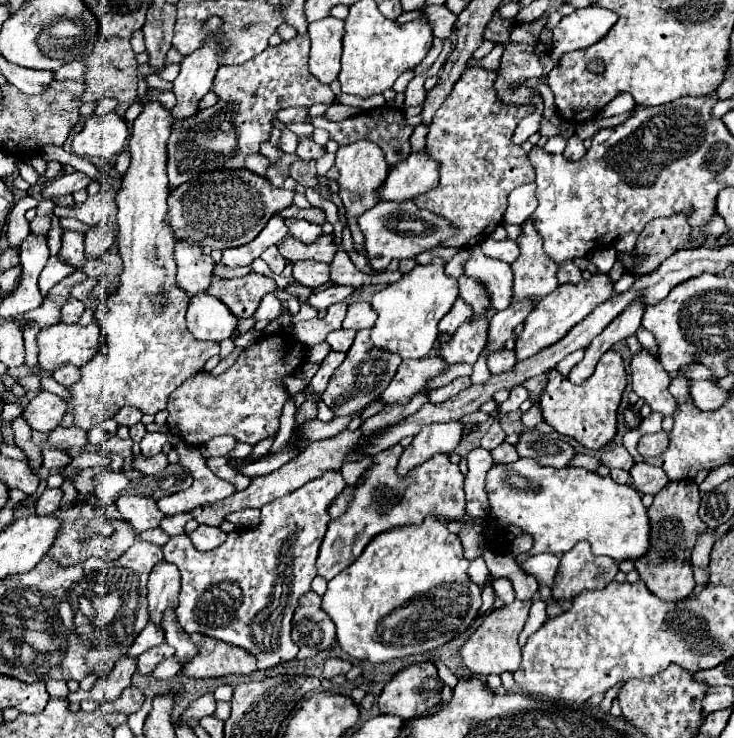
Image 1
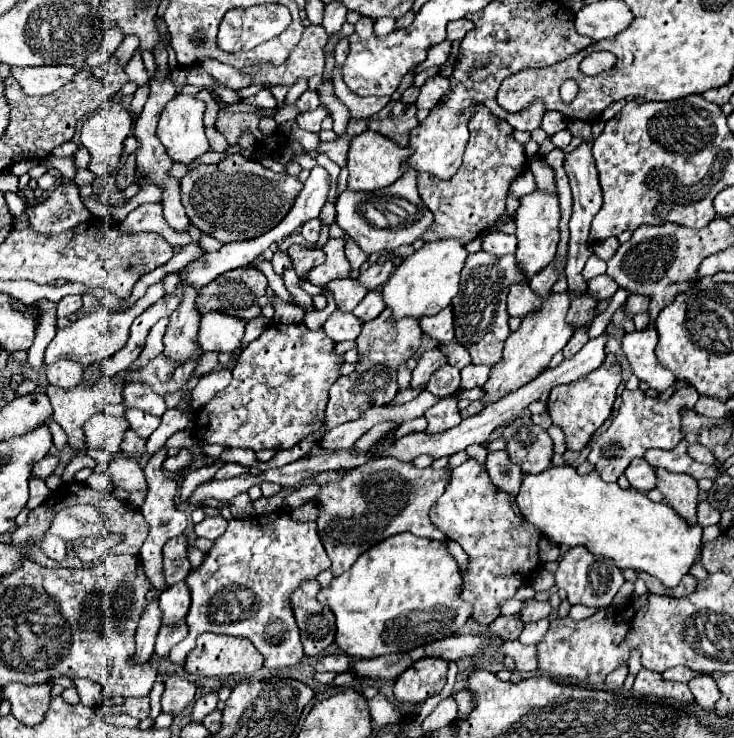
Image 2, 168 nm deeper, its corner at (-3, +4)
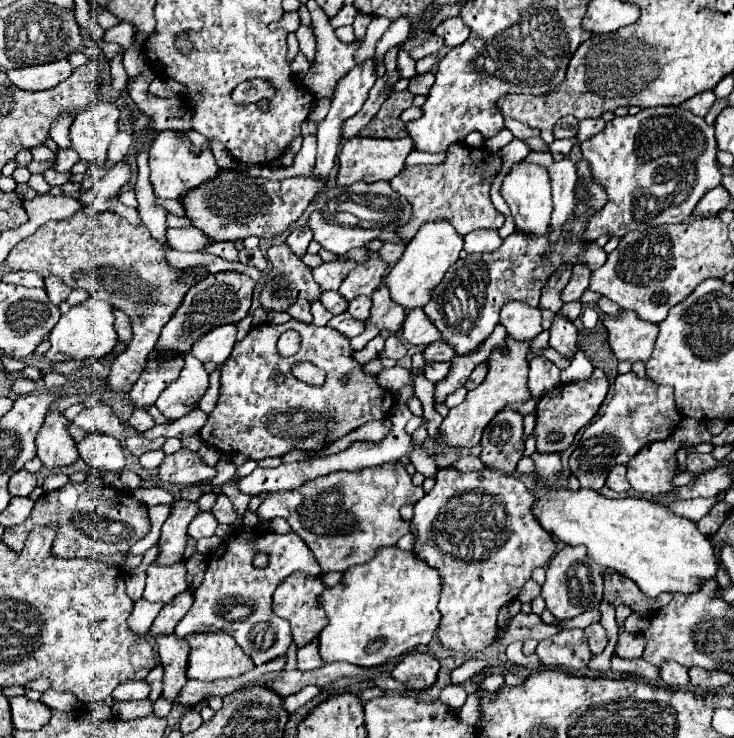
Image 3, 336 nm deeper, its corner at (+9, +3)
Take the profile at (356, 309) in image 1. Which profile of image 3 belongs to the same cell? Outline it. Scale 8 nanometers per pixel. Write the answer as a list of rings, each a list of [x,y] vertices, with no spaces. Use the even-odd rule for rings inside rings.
[[[356,296],[354,300],[350,300],[350,306],[348,306],[348,312],[358,318],[358,320],[366,320],[370,316],[370,306],[372,306],[372,300],[370,296]]]

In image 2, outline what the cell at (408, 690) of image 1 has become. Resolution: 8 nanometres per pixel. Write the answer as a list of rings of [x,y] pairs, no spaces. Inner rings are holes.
[[[420,659],[410,669],[406,669],[394,683],[394,697],[398,703],[424,703],[428,697],[438,695],[446,683],[448,663],[442,659]]]

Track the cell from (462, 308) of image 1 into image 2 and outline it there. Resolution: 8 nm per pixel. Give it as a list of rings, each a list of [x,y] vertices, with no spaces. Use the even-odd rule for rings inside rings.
[[[446,307],[438,315],[424,317],[420,321],[420,327],[426,335],[434,337],[436,341],[452,341],[454,339],[454,317],[452,317],[452,307]]]

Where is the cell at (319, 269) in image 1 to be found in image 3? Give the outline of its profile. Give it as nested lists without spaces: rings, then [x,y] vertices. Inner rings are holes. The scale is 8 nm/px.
[[[340,258],[336,262],[324,262],[322,266],[314,268],[312,274],[318,286],[326,292],[326,290],[338,290],[340,284],[344,282],[344,276],[348,276],[348,272],[354,268],[356,268],[356,262]]]

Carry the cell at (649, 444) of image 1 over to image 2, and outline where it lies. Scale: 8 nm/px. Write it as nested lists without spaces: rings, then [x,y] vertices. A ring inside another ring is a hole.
[[[694,387],[680,389],[666,401],[656,401],[648,397],[644,391],[624,391],[622,393],[622,405],[612,421],[612,425],[594,437],[592,441],[592,457],[588,455],[588,461],[596,465],[596,471],[602,475],[604,481],[616,481],[620,473],[630,465],[632,459],[642,457],[646,449],[672,449],[682,439],[680,435],[680,415],[678,411],[682,407],[692,407],[698,401],[698,391]]]

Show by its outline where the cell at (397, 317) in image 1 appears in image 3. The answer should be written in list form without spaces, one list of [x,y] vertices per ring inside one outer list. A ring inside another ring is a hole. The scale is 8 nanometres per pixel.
[[[436,220],[424,224],[416,236],[408,242],[406,252],[402,258],[390,268],[386,276],[386,286],[390,290],[390,296],[396,304],[402,304],[404,308],[420,308],[428,304],[432,288],[442,280],[446,270],[458,260],[464,240],[456,232],[456,228],[448,220]]]

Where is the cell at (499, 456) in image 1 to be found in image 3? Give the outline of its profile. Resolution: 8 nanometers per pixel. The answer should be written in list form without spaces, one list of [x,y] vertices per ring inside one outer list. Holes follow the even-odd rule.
[[[468,454],[468,456],[462,456],[460,460],[456,460],[456,462],[452,464],[452,468],[460,470],[460,472],[470,472],[470,470],[484,470],[484,464],[480,462],[480,458]]]

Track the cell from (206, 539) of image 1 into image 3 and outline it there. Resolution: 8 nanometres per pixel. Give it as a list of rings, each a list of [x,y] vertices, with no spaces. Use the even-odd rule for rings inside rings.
[[[200,512],[188,526],[188,536],[192,536],[194,540],[200,540],[204,536],[214,536],[218,522],[212,516],[212,512]]]

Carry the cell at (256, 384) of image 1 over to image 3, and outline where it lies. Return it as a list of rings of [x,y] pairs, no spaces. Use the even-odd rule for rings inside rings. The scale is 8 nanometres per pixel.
[[[290,320],[288,324],[278,326],[254,326],[244,340],[236,342],[232,356],[222,364],[220,372],[222,394],[214,412],[208,416],[204,428],[200,430],[200,438],[220,452],[242,452],[246,458],[256,462],[270,456],[280,458],[286,452],[298,448],[304,448],[304,452],[322,450],[324,446],[340,440],[362,424],[386,418],[398,402],[386,388],[378,384],[374,374],[364,372],[362,366],[354,360],[354,348],[346,336],[340,336],[340,332],[330,326],[320,328],[314,324],[302,324],[298,320]],[[286,330],[296,330],[302,342],[294,356],[282,358],[278,354],[276,342]],[[300,360],[308,360],[326,370],[326,382],[322,386],[308,386],[298,382],[290,368]],[[276,374],[284,376],[282,384],[274,382]],[[342,374],[348,376],[348,384],[340,382]]]

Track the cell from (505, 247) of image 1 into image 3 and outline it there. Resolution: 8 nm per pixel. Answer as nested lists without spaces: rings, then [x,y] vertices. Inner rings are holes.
[[[474,230],[464,236],[464,250],[468,254],[476,252],[494,252],[502,244],[502,238],[496,230]]]

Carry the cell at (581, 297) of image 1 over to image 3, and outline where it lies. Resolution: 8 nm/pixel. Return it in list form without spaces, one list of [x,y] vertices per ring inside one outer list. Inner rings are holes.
[[[508,338],[508,352],[496,350],[490,356],[490,360],[488,360],[490,372],[488,372],[486,380],[476,390],[470,390],[466,394],[466,400],[460,406],[450,408],[450,414],[442,420],[442,424],[438,428],[440,436],[436,438],[436,442],[440,446],[446,446],[446,448],[472,448],[472,446],[476,446],[482,438],[482,430],[486,428],[486,424],[492,420],[492,416],[496,412],[500,412],[504,406],[520,404],[520,402],[526,402],[532,398],[532,394],[526,386],[528,348],[530,348],[530,342],[518,342],[514,338]]]

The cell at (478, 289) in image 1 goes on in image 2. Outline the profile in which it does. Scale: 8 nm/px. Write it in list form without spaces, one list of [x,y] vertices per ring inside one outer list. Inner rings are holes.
[[[478,251],[468,255],[462,281],[460,281],[460,295],[452,299],[454,307],[454,325],[456,325],[456,339],[468,347],[474,365],[490,365],[494,367],[502,359],[504,341],[510,335],[508,329],[508,311],[506,311],[506,295],[510,283],[524,281],[524,275],[516,267],[514,255],[496,257],[486,251]]]

